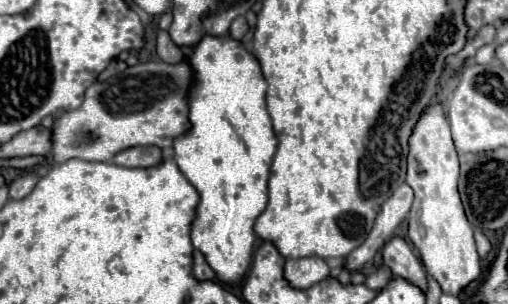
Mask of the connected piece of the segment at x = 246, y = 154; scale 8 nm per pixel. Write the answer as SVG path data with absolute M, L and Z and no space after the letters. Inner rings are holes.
M203 37L195 47L189 63L195 71L195 87L189 95L189 121L191 131L185 137L173 141L175 163L179 171L189 179L189 183L199 191L201 201L197 207L197 217L193 221L191 239L197 251L205 255L209 267L213 267L219 281L237 287L245 277L251 255L253 255L253 223L263 213L267 205L267 181L273 155L277 151L277 139L271 125L271 117L265 105L267 83L261 75L257 59L243 49L243 45L231 37Z

